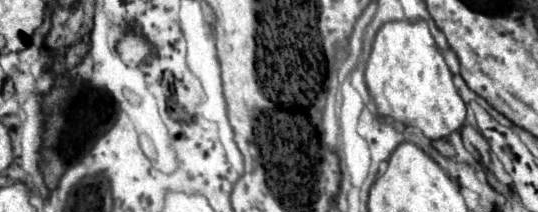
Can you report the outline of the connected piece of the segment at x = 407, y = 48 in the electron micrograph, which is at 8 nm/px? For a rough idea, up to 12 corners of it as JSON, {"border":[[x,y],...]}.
{"border":[[423,20],[377,32],[365,84],[381,118],[429,140],[467,106]]}

